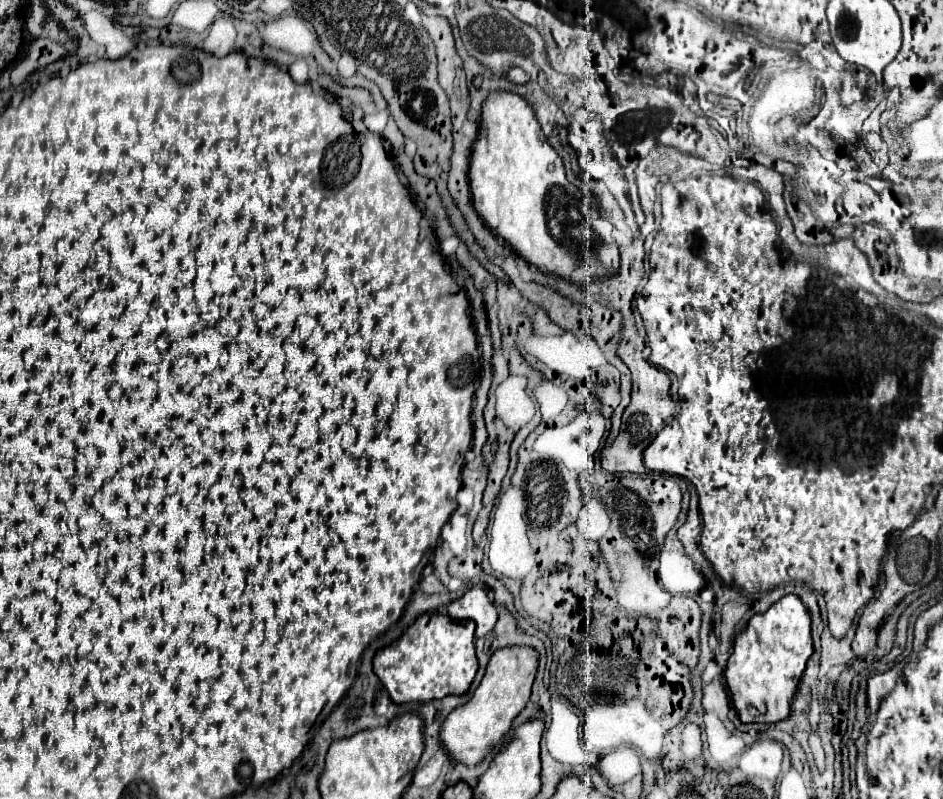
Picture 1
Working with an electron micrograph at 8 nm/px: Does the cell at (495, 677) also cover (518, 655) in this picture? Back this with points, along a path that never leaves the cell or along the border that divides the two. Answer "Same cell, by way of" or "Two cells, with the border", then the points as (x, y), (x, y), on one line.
Same cell, by way of (502, 659)

